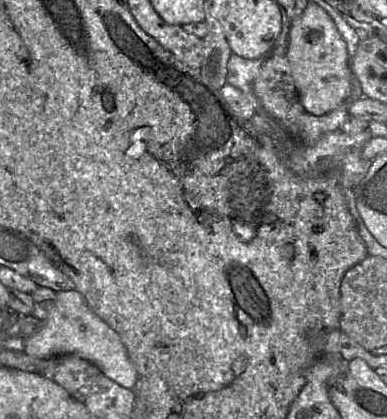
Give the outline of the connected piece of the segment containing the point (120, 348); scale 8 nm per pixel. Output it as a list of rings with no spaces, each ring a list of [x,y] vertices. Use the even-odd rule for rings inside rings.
[[[76,289],[56,292],[56,300],[47,319],[35,334],[24,340],[23,351],[37,358],[74,354],[95,364],[122,387],[134,389],[137,382],[137,371],[119,334],[92,311]]]

